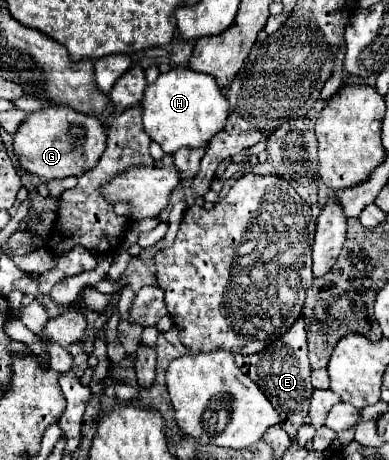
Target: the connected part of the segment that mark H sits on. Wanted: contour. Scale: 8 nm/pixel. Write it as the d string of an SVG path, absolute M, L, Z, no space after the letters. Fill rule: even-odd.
M175 66L147 86L143 106L143 128L151 140L159 142L165 154L179 148L205 148L207 142L225 128L229 116L229 102L223 88L211 74Z

